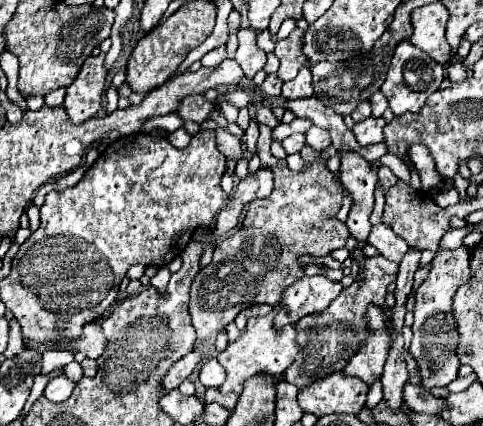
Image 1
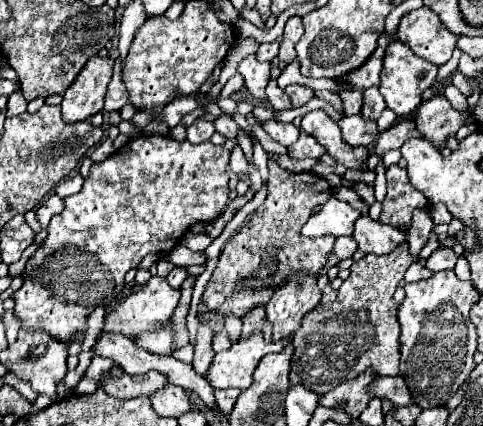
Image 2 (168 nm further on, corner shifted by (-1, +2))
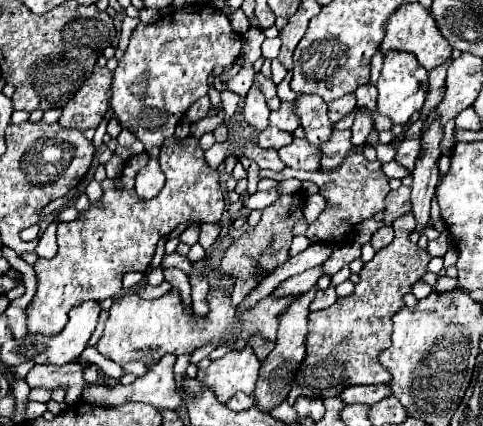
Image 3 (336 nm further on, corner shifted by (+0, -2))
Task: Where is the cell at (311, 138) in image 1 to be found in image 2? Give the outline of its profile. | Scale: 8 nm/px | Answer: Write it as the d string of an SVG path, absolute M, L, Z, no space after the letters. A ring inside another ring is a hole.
M301 132L299 140L293 146L289 146L291 158L321 158L323 154L325 154L325 148L313 136L307 136L305 132Z

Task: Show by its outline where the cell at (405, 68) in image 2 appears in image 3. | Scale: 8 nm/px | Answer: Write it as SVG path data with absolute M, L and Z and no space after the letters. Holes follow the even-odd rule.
M390 50L384 56L384 66L376 88L378 88L378 112L392 118L394 124L408 126L410 116L414 112L420 112L424 106L426 92L428 92L428 72L418 64L414 54Z

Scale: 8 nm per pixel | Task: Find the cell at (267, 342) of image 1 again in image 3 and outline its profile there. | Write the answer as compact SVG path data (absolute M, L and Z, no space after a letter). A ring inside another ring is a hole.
M250 346L240 352L228 352L226 356L214 360L206 370L198 370L196 380L202 388L208 388L216 394L216 400L226 404L236 392L252 394L258 380L260 362Z

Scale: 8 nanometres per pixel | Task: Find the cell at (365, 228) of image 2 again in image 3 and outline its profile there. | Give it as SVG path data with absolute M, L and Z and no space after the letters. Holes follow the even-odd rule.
M390 226L380 228L380 230L372 236L372 246L374 246L374 250L380 250L380 248L388 246L388 244L392 242L392 238L394 238L394 232L392 232Z

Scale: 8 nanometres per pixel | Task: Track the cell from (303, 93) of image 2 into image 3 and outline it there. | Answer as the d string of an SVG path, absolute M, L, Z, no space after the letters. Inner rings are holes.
M282 102L282 106L274 112L270 112L270 126L276 126L286 132L294 132L300 126L298 116L294 114L294 104L292 102Z

